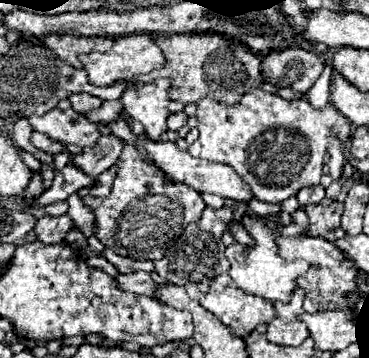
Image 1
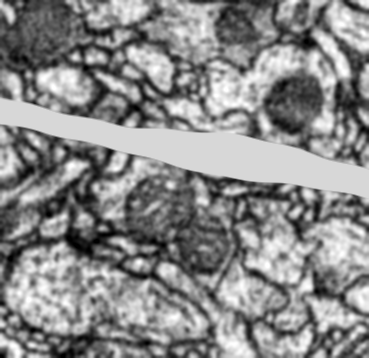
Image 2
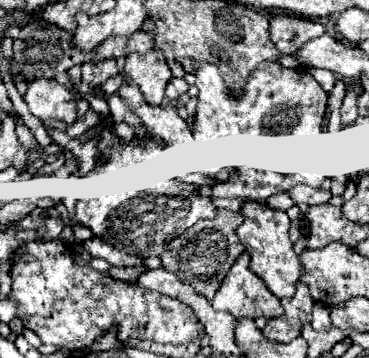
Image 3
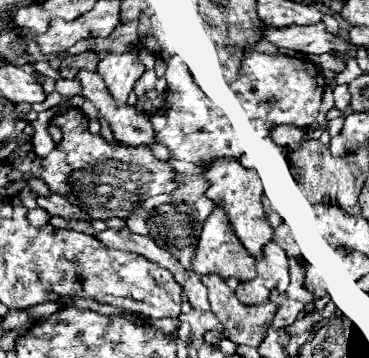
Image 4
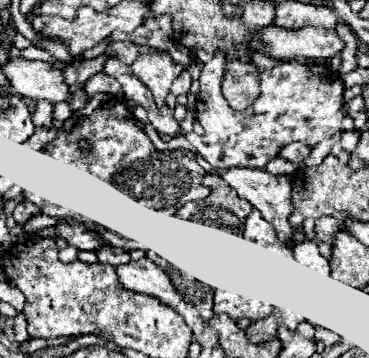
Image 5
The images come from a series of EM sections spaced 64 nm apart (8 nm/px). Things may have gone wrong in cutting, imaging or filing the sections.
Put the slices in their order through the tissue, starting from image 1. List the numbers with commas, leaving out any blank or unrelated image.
1, 2, 3, 4, 5

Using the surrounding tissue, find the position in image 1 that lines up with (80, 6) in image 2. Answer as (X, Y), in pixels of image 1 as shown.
(75, 55)

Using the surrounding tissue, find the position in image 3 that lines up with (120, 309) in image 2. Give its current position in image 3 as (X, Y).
(119, 321)

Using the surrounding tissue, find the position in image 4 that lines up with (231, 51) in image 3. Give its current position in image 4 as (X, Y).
(217, 23)

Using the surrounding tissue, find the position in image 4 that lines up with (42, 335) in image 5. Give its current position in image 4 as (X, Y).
(16, 304)

